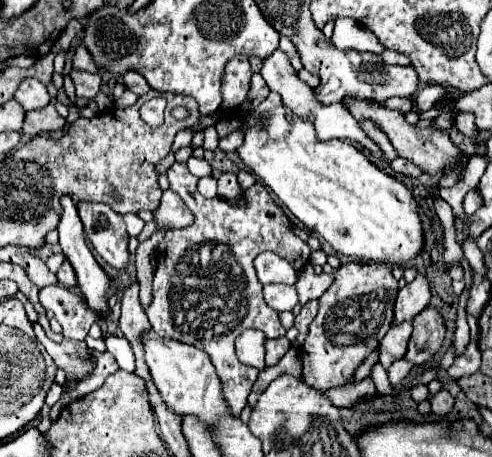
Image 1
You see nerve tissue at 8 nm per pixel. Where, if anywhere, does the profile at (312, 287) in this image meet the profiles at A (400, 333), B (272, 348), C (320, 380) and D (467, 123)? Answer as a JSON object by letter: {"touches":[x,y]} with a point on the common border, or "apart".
{"A":"apart","B":"apart","C":{"touches":[329,285]},"D":"apart"}

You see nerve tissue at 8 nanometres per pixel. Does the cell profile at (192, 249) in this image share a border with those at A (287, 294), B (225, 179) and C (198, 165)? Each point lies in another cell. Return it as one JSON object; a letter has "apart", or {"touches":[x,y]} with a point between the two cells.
{"A":{"touches":[267,303]},"B":{"touches":[231,201]},"C":{"touches":[189,171]}}

